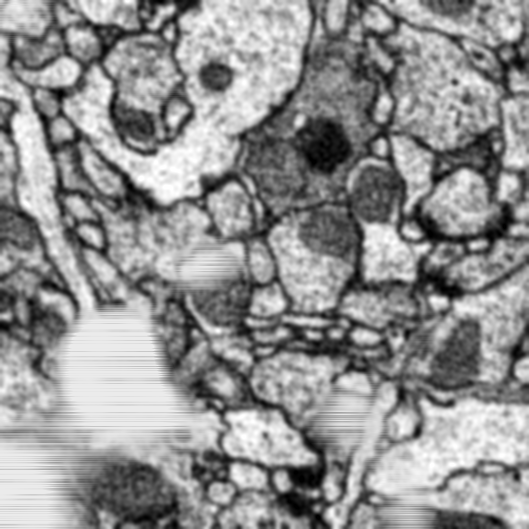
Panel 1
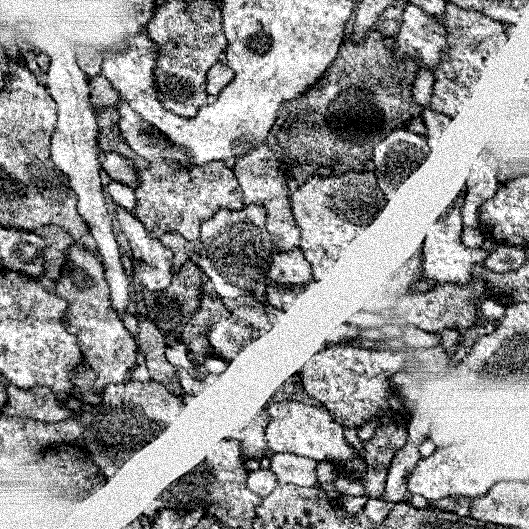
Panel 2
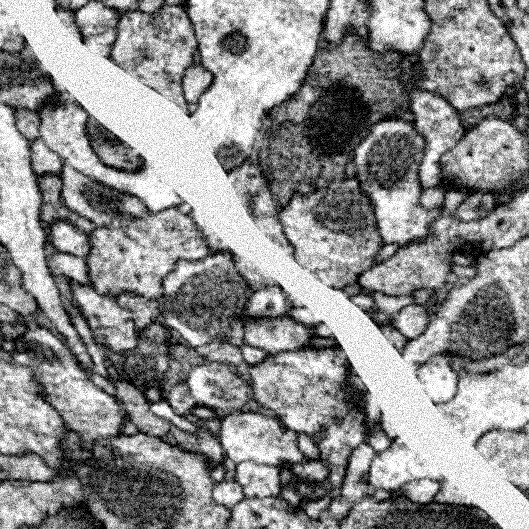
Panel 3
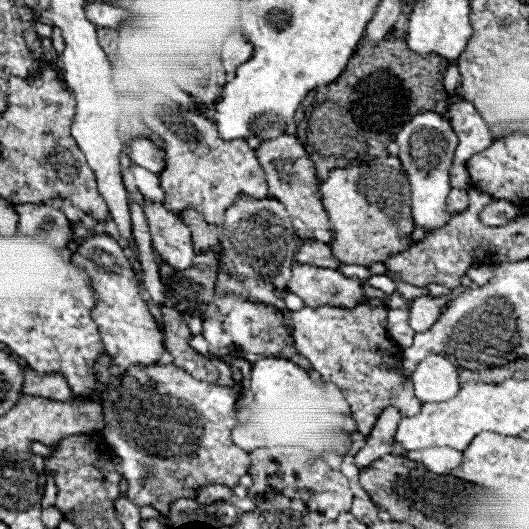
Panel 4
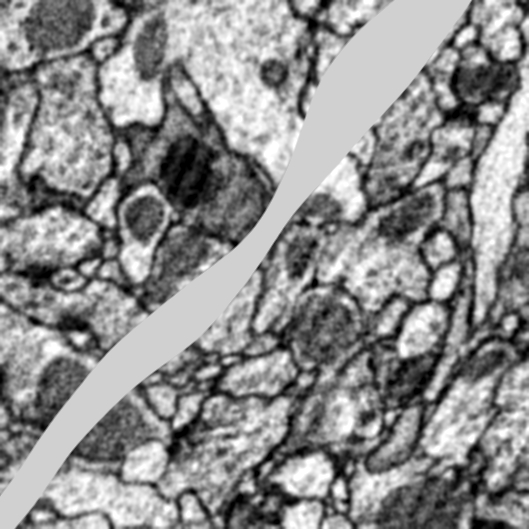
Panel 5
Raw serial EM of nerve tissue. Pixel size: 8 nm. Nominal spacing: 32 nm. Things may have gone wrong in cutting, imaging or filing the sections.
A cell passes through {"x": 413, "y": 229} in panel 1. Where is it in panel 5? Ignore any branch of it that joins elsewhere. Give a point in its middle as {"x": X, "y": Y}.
{"x": 108, "y": 270}

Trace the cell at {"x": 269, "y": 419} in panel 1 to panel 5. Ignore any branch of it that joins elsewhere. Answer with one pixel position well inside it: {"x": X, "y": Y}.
{"x": 306, "y": 475}

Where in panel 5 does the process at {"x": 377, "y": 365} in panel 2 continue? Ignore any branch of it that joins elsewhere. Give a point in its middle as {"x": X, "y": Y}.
{"x": 228, "y": 436}

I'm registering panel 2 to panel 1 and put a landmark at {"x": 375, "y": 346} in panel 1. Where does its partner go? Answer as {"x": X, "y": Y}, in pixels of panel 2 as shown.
{"x": 427, "y": 349}

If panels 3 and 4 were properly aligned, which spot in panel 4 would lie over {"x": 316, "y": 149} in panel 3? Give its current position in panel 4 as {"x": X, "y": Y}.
{"x": 360, "y": 125}

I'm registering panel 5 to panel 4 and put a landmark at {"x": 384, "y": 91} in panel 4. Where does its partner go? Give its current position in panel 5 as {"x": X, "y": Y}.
{"x": 185, "y": 161}

